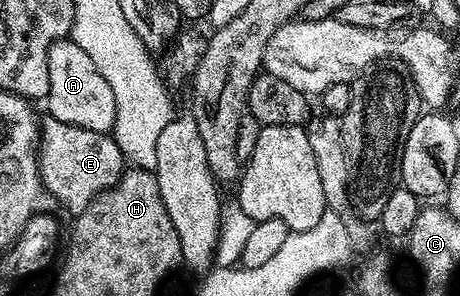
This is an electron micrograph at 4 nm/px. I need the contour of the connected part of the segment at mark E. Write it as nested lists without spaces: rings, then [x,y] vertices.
[[[48,121],[48,126],[41,130],[41,141],[37,146],[37,161],[39,163],[39,175],[43,185],[51,193],[52,199],[59,202],[67,210],[72,210],[72,215],[78,216],[91,205],[92,201],[100,194],[106,194],[112,186],[119,183],[125,169],[125,159],[115,143],[114,137],[94,134],[91,130],[78,130],[76,126],[66,126],[63,122]]]

